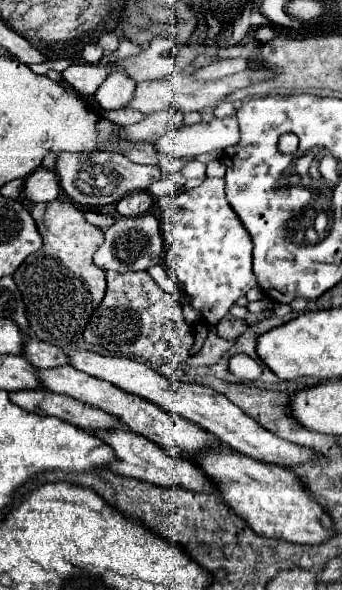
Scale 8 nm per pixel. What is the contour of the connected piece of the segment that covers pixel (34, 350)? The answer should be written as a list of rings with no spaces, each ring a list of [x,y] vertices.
[[[30,338],[24,346],[24,356],[36,366],[36,368],[58,368],[68,366],[70,358],[68,354],[48,342],[38,342],[36,338]]]

